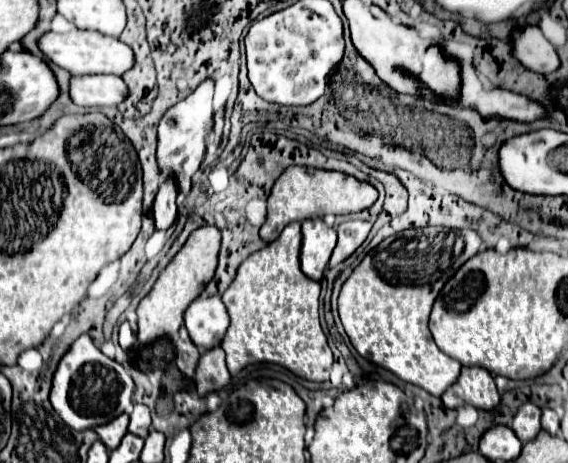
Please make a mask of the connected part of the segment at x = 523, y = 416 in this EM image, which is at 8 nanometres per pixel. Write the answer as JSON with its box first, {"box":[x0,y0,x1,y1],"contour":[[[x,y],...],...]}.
{"box":[512,403,540,443],"contour":[[[524,403],[518,413],[512,419],[512,431],[516,433],[516,437],[520,437],[522,443],[534,439],[540,431],[540,407],[536,407],[534,403]]]}

